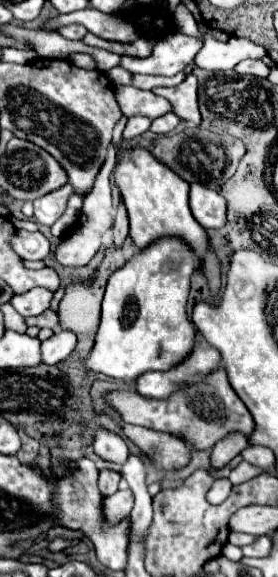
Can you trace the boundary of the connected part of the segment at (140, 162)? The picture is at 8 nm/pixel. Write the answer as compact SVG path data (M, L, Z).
M131 147L121 151L121 159L113 171L113 179L129 215L129 235L133 243L141 249L165 235L175 235L185 239L191 245L191 249L201 257L209 285L217 293L221 285L219 261L209 251L205 229L191 215L189 183L185 179L179 179L179 175L175 175L165 163L159 163L159 159L155 159L151 151L145 151L143 147Z

